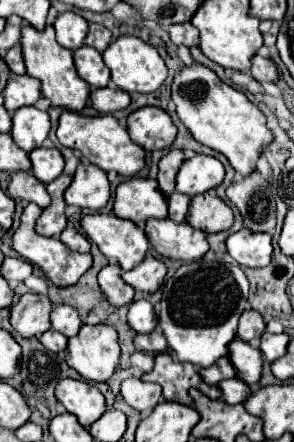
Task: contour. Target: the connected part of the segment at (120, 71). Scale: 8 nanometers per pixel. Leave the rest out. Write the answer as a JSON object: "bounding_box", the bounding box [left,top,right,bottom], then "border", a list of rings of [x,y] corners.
{"bounding_box":[104,36,168,94],"border":[[[136,36],[116,38],[110,44],[110,48],[106,48],[104,62],[112,72],[112,82],[126,92],[140,92],[140,94],[156,92],[168,74],[168,68],[164,64],[164,60],[160,58],[160,54],[156,52],[156,48],[152,44],[146,44],[144,40],[140,40]]]}

